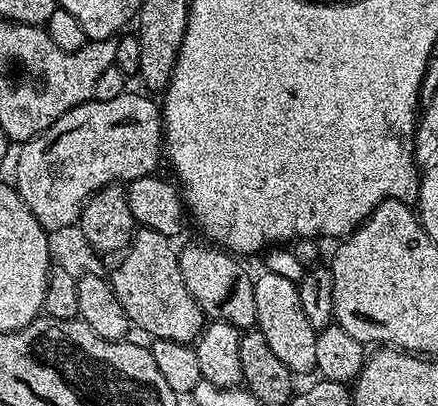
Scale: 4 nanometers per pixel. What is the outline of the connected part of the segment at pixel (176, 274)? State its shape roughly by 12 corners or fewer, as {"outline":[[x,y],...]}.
{"outline":[[135,231],[108,279],[135,329],[193,345],[208,320],[179,249]]}

